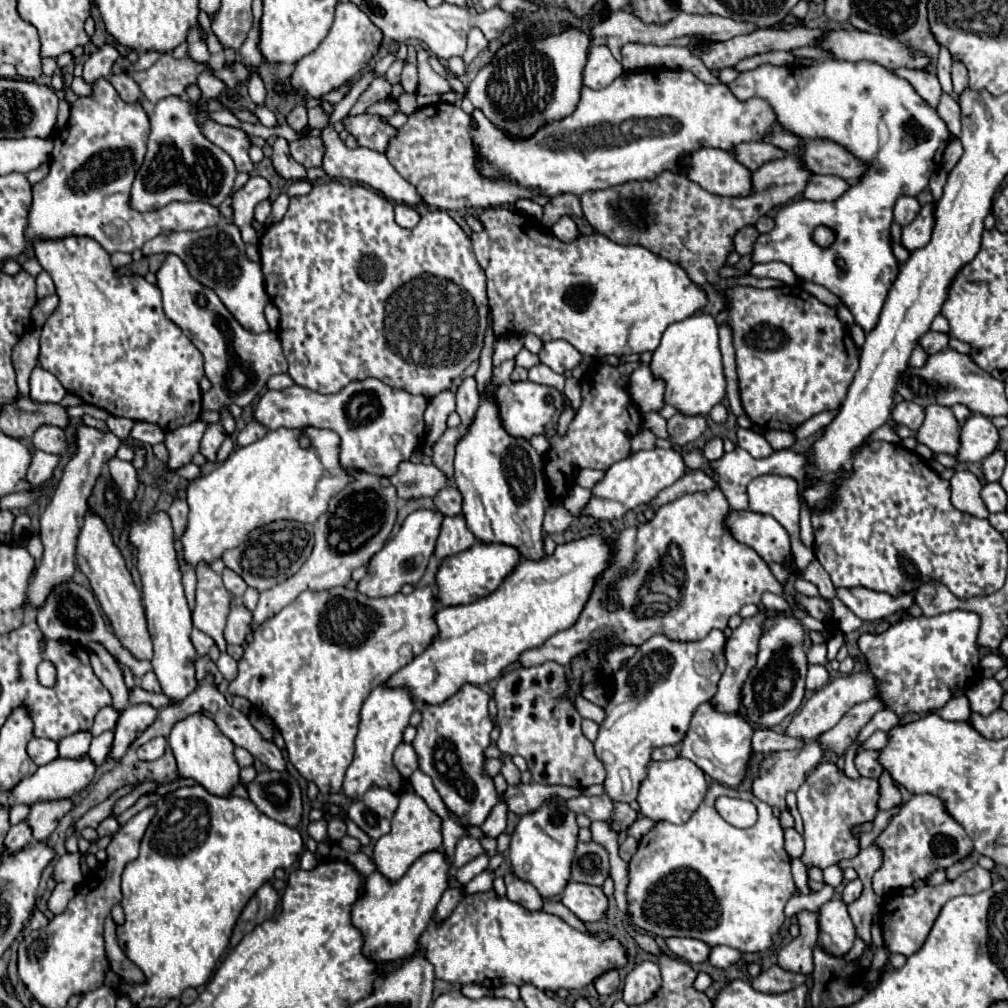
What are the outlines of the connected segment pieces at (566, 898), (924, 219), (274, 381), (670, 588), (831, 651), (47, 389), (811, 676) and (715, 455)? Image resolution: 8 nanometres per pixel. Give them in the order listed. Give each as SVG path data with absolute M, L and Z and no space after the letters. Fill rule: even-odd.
M570 880L562 892L560 902L572 910L582 922L598 922L608 912L608 898L598 886L578 884Z
M934 202L926 204L920 210L918 218L902 228L902 246L908 248L910 252L924 248L930 242L932 228L934 228Z
M287 373L273 375L267 382L267 388L271 390L281 390L294 385L294 381Z
M714 486L712 490L686 494L670 504L664 504L662 508L656 510L656 518L646 524L638 524L636 528L624 528L612 534L612 544L616 550L614 562L600 576L578 622L572 628L550 636L540 648L524 652L520 656L520 664L534 666L546 660L554 660L562 666L568 666L576 654L582 654L586 648L592 646L594 638L584 640L584 634L612 634L620 638L626 646L628 644L640 646L658 632L670 636L672 640L682 640L682 642L702 640L712 628L724 630L728 626L728 618L738 614L738 610L744 604L758 606L764 592L784 594L784 586L774 578L772 570L754 552L754 548L740 544L728 532L726 528L728 512L730 512L730 504L726 496L718 486ZM642 612L664 612L664 614L642 616Z
M842 632L830 638L830 642L828 642L828 660L832 660L832 658L836 658L836 654L838 654L838 650L840 650L840 646L844 646L844 642L846 642L846 636L844 636Z
M36 366L30 376L30 398L36 402L60 402L66 396L64 386L54 374Z
M810 666L806 676L806 692L814 692L822 688L828 682L828 670L826 666Z
M712 438L704 446L704 452L706 452L708 460L720 460L724 456L724 442L722 442L722 438Z

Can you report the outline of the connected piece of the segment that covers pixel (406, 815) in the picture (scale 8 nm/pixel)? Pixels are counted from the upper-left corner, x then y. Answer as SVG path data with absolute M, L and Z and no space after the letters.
M408 792L400 796L400 804L392 818L392 830L374 846L374 862L386 878L398 880L406 874L410 864L418 860L418 856L438 848L442 848L442 818L428 808L424 798L420 798L416 792Z

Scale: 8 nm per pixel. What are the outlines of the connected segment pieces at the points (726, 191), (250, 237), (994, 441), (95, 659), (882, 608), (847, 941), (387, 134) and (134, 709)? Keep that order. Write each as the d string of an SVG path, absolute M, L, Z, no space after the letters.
M700 148L694 156L690 156L690 172L684 174L704 190L718 196L740 198L754 194L752 172L730 152Z
M252 176L244 188L240 188L232 196L232 208L234 208L234 224L238 224L242 232L244 244L256 244L258 236L250 224L254 218L254 206L270 196L270 182L262 176Z
M972 414L960 428L958 462L982 462L998 446L998 428L982 414Z
M98 642L88 644L88 650L90 650L90 660L92 660L94 674L100 678L100 682L112 694L112 708L116 712L122 712L128 706L128 688L124 684L122 672L118 670L116 658L110 656L110 652Z
M836 588L838 600L848 606L858 618L862 620L882 620L884 616L898 614L900 610L908 608L914 598L910 594L902 596L890 596L882 592L874 592L868 588Z
M828 900L818 908L818 946L842 956L852 948L854 938L854 924L842 900Z
M358 114L358 116L346 116L342 120L346 132L356 138L358 146L376 150L376 152L386 152L390 140L398 134L398 130L390 124L384 122L382 116L378 114Z
M130 704L116 724L116 736L110 756L120 760L126 754L128 746L156 720L156 714L158 710L150 704Z

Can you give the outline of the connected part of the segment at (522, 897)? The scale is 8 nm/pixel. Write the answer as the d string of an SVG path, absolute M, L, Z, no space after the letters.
M506 874L506 888L508 888L508 898L522 904L526 910L542 910L542 898L538 890L530 882L522 882L514 874Z

